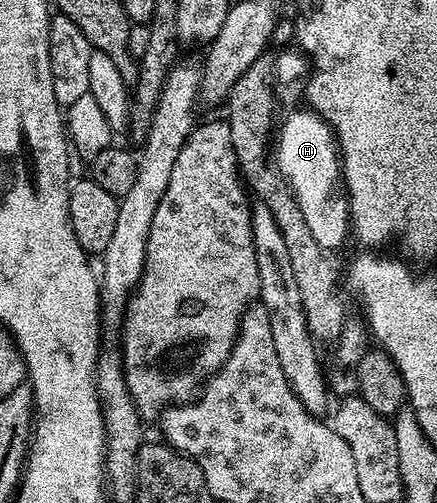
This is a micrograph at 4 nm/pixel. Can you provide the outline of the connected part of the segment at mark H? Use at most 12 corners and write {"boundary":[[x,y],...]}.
{"boundary":[[315,111],[276,127],[272,163],[324,249],[350,201],[334,132]]}

